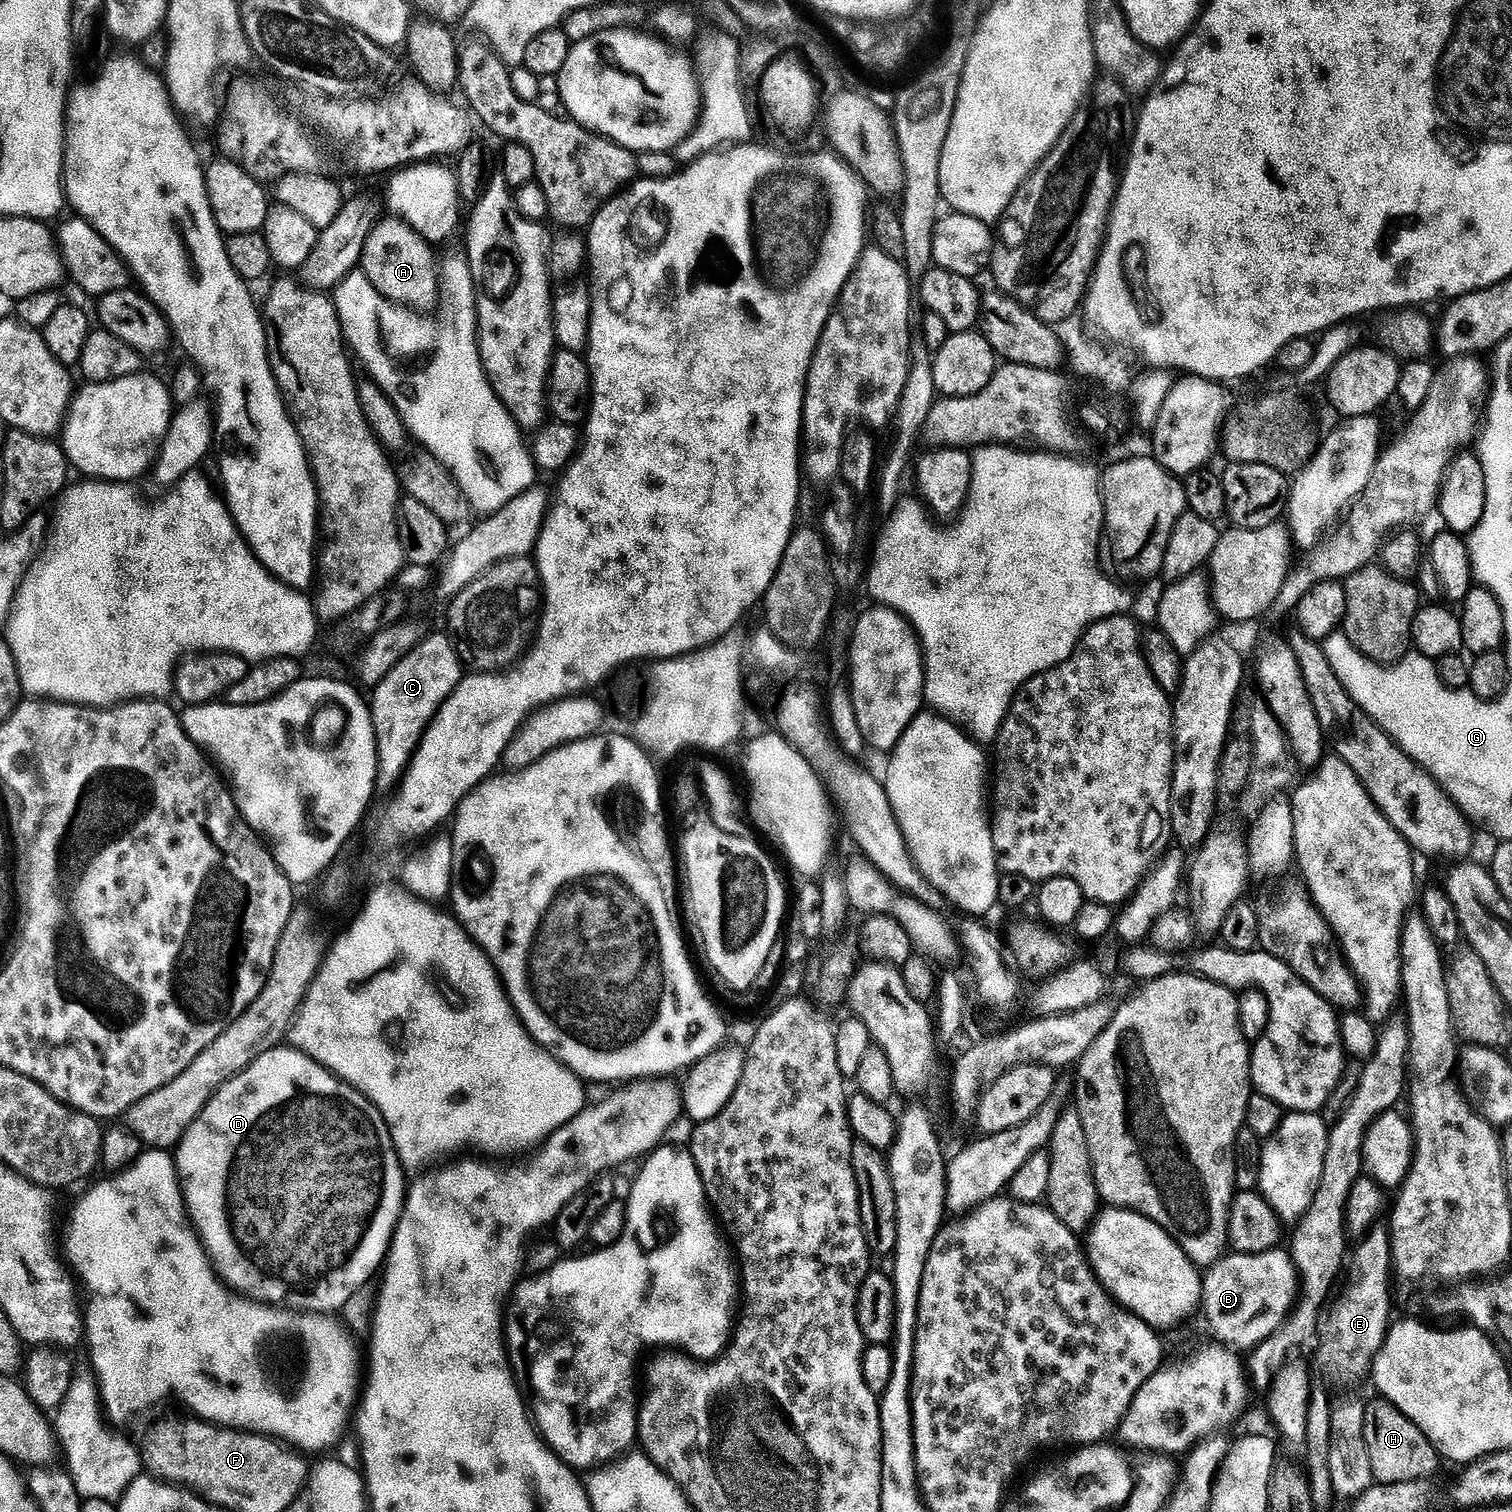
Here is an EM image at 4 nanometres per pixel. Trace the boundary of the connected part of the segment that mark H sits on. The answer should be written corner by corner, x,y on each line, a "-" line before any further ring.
1376,1398
1365,1407
1365,1440
1373,1466
1373,1478
1381,1484
1414,1484
1424,1482
1442,1465
1442,1457
1430,1438
1424,1436
1406,1414
1402,1414
1389,1400

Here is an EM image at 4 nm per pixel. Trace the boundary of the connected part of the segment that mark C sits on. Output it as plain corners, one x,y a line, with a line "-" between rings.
425,635
410,654
386,674
386,678
375,685
376,692
370,696
372,725
376,731
376,787
395,789
404,775
416,747
422,742
424,731
432,725
444,701
458,687
466,675
460,653
456,651
451,635

